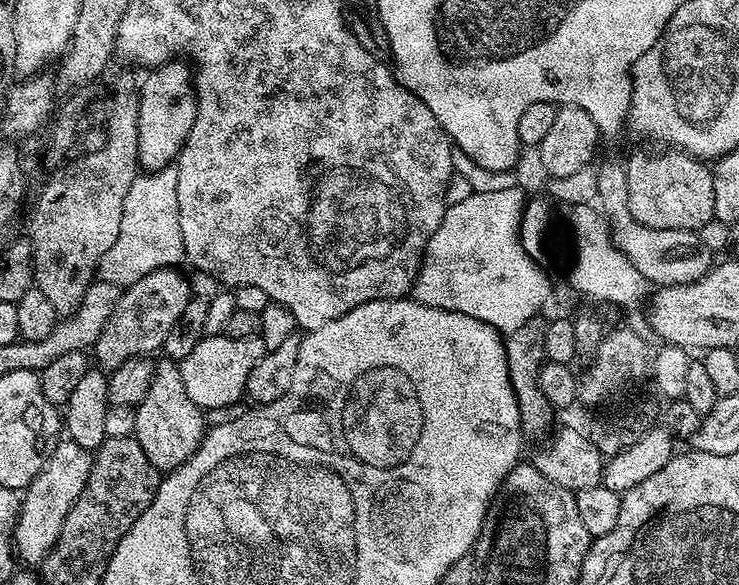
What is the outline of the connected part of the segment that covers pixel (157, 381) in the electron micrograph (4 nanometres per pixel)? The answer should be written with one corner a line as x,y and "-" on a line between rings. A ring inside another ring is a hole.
160,358
155,361
155,365
150,390
146,390
146,398
142,398
142,402
134,409
136,421
133,422
131,431
138,446
142,446
146,453
146,458
154,462
161,474
167,474
175,468
181,468
198,450
206,435
206,425
204,412
192,401
190,394
186,394
179,363

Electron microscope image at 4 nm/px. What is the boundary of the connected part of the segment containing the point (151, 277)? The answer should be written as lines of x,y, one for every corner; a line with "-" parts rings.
179,267
159,268
138,278
138,282
127,285
121,291
118,306
114,306
114,314
110,314
110,322
102,326
102,334
98,334
98,342
94,346
94,360
101,369
111,370
122,366
122,362
130,362
132,356
148,356
153,354
152,352
159,353
163,349
166,334
170,334
174,322
178,322
182,310
186,310
186,306
192,301
194,295
194,289
188,285
187,278
180,271

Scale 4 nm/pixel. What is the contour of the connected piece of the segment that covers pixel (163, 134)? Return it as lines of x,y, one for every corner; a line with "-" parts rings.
183,59
168,60
147,73
144,85
139,85
138,158
141,169
156,172
169,167
179,157
184,139
194,126
198,114
194,72

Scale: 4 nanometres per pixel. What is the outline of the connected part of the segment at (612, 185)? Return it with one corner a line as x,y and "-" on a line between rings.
602,160
599,161
596,168
596,177
598,178
596,200
598,201
598,207
608,221
613,242
618,246
618,250
622,250
622,254
626,254
626,258
630,258
630,262
634,262
638,274
642,274
645,281
652,286
689,284
704,277
709,268
713,267
714,259
712,260
711,250
699,240
699,235
696,232
687,232
686,230
670,230
666,234
662,230
642,226
642,222
638,222
638,218
634,218
630,214
630,190
626,186
625,165
621,161
619,164
616,160

